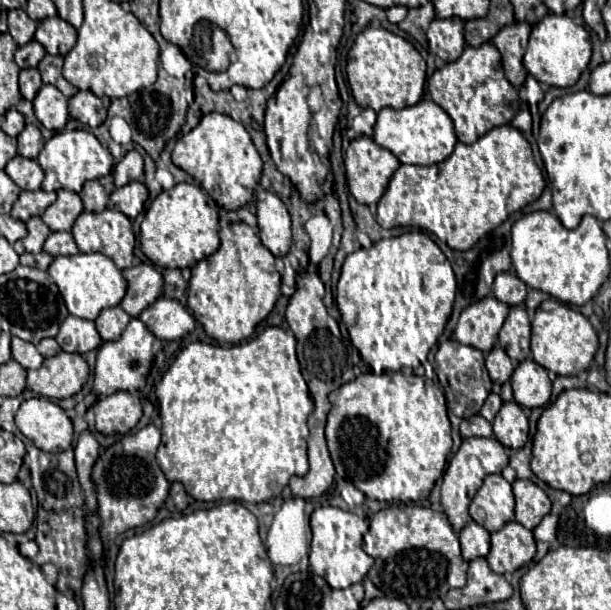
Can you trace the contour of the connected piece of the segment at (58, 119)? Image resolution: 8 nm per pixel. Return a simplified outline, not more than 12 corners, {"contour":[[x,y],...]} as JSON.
{"contour":[[42,85],[34,113],[46,129],[62,131],[68,99],[54,85]]}

